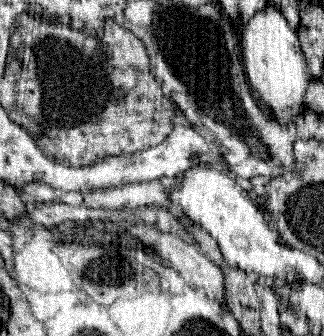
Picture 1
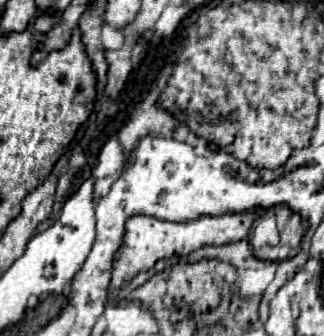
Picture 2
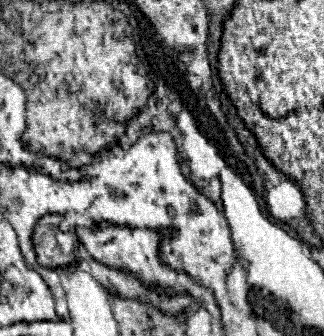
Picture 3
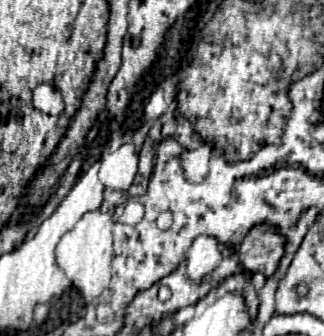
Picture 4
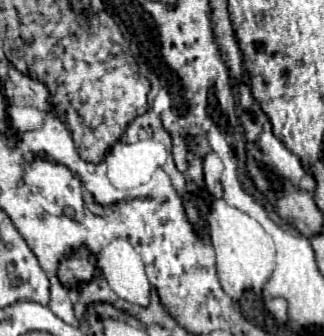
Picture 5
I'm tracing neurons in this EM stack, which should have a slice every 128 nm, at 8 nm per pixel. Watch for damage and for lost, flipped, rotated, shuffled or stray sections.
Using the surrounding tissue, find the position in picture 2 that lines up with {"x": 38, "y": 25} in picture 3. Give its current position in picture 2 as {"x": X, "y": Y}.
{"x": 285, "y": 25}

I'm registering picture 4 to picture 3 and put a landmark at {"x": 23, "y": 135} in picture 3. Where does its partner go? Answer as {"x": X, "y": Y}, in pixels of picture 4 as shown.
{"x": 299, "y": 134}

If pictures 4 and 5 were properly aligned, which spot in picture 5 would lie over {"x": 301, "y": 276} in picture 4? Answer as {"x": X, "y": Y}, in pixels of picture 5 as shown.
{"x": 25, "y": 275}

